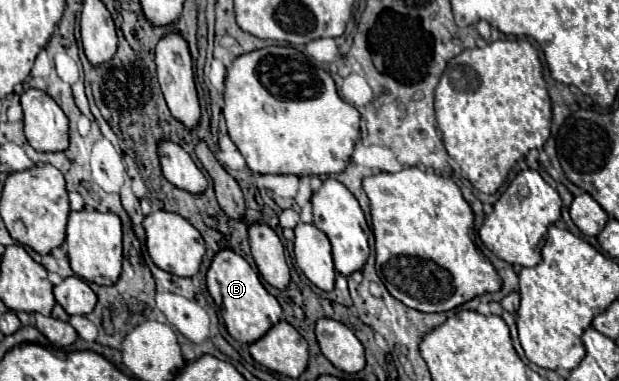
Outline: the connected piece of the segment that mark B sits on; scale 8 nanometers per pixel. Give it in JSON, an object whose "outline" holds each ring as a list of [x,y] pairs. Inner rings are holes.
{"outline":[[[221,249],[213,257],[207,271],[207,289],[223,315],[229,335],[241,343],[257,341],[283,317],[279,301],[263,287],[259,275],[251,269],[251,265],[243,257],[239,257],[239,253],[231,253],[231,249]]]}

